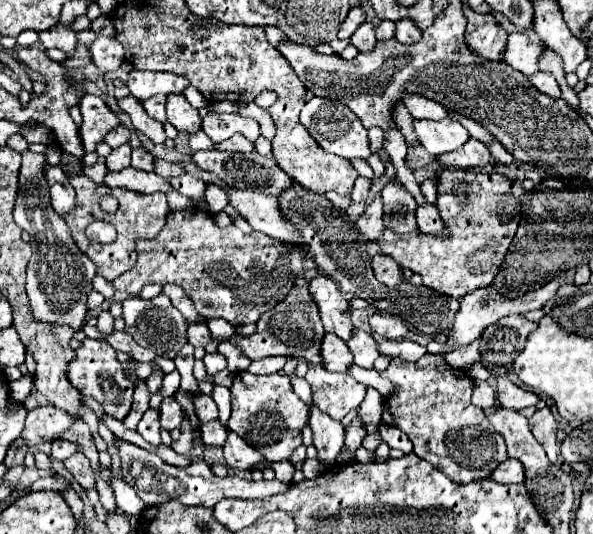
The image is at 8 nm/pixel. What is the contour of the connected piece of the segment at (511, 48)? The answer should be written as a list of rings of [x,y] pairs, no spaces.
[[[512,32],[508,36],[508,46],[502,62],[508,62],[508,66],[524,72],[526,76],[532,76],[538,72],[538,60],[544,48],[546,46],[542,42],[532,42],[526,34]]]

